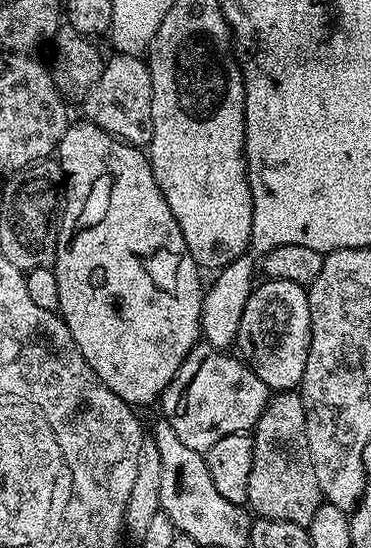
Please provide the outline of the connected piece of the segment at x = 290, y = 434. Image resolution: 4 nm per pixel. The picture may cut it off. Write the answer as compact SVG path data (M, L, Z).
M299 390L282 391L268 400L262 417L258 417L252 436L252 464L250 465L250 489L247 506L259 518L274 521L290 521L299 527L307 527L318 513L322 496L318 477L314 477L314 465L310 461L310 449L306 441L306 409L302 405Z

